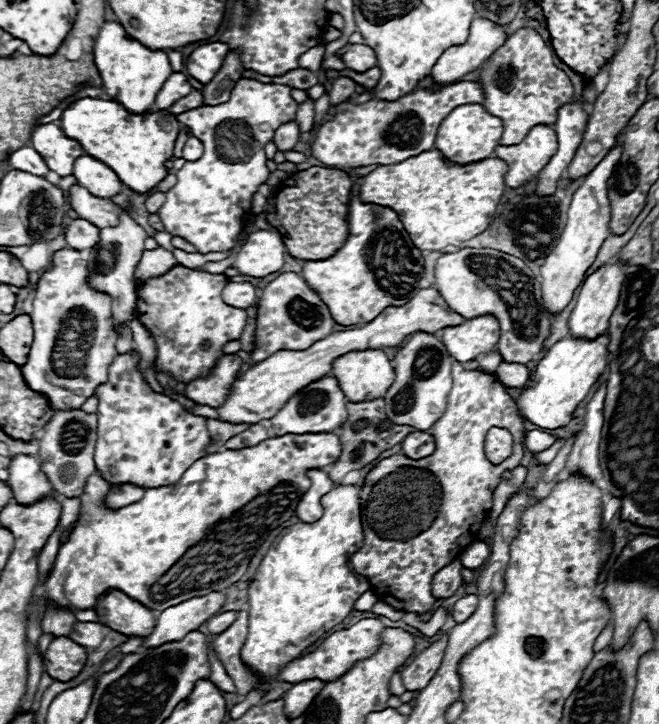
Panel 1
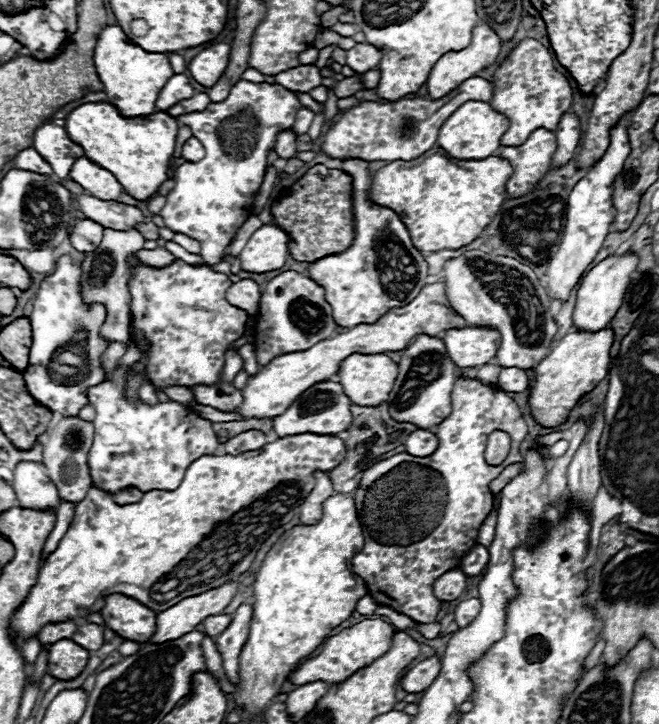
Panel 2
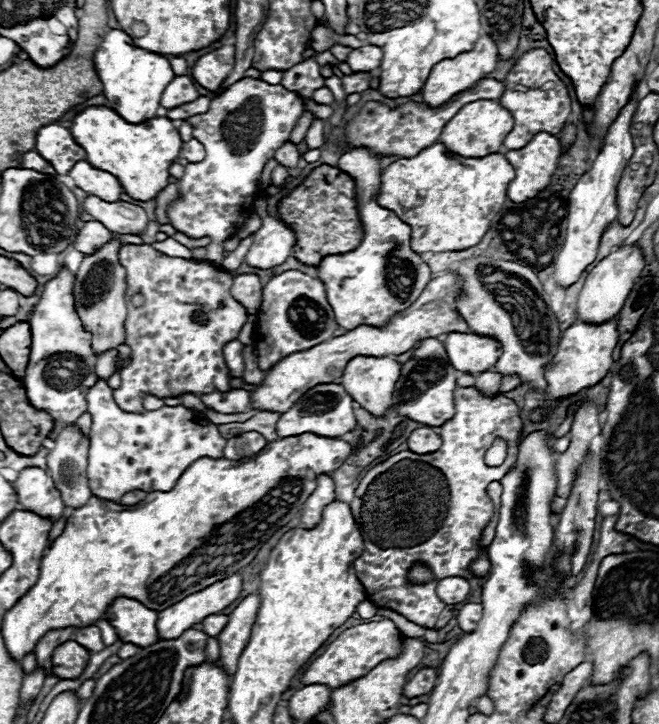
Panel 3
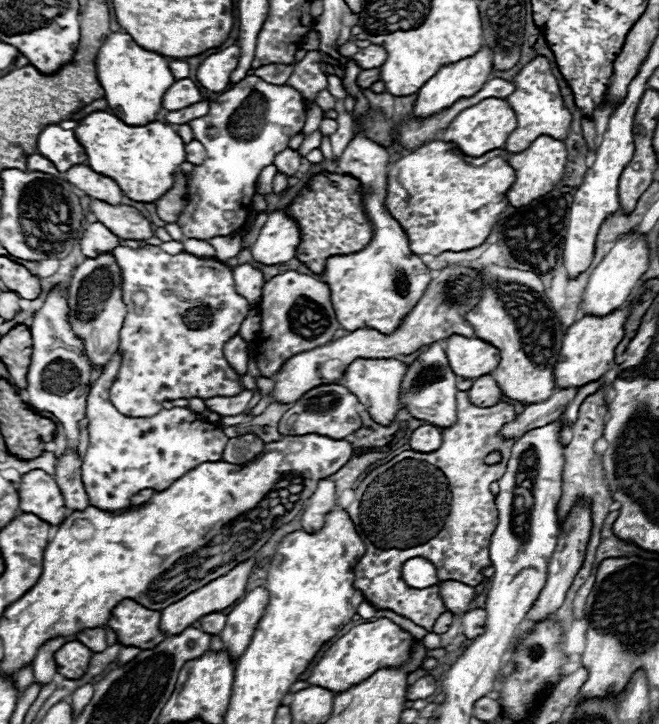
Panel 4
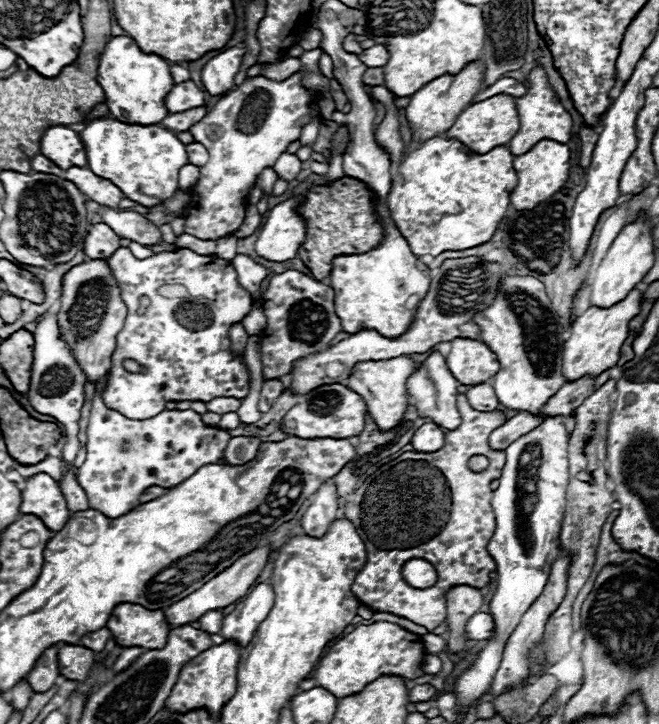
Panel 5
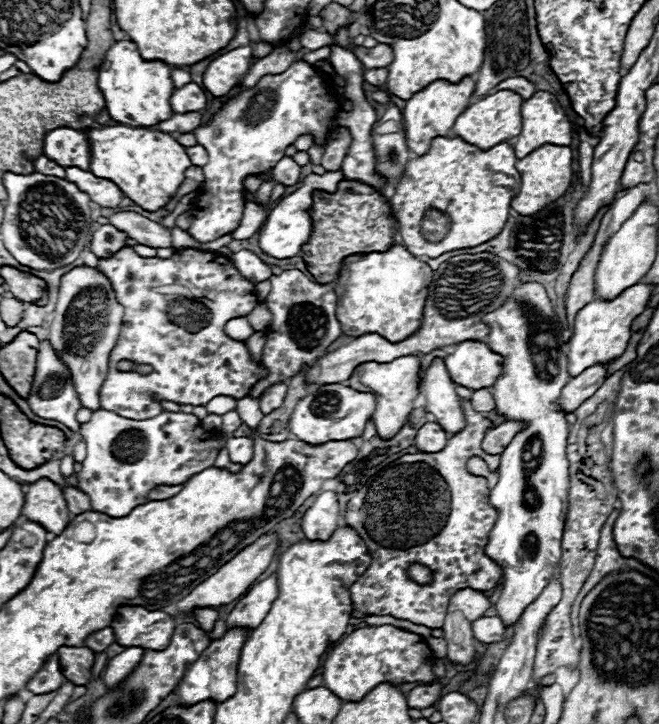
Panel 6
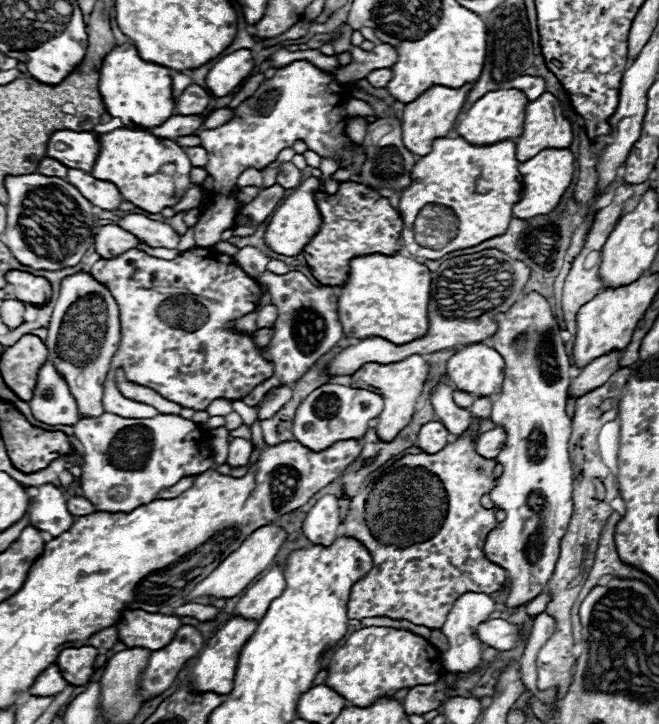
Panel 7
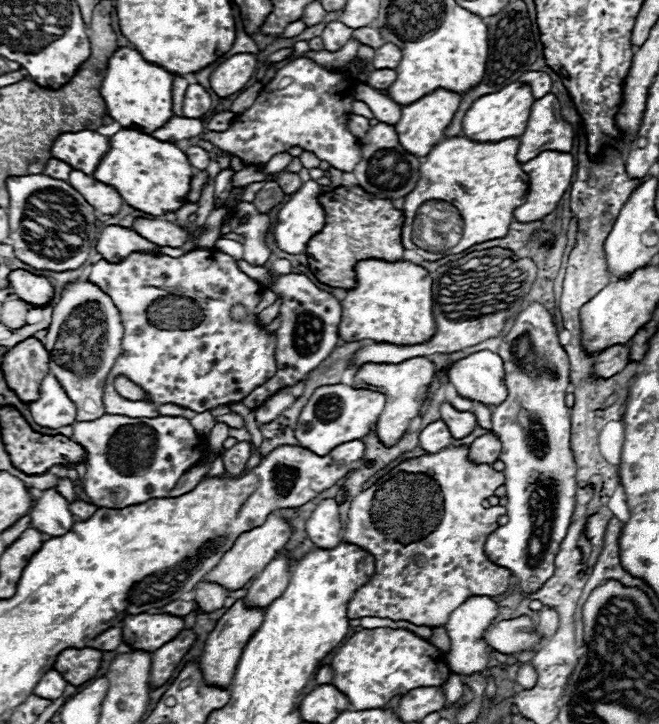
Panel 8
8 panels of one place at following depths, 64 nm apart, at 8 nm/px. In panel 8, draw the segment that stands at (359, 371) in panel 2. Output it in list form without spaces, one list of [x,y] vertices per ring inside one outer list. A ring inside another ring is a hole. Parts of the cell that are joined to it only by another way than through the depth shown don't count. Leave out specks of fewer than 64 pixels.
[[[416,356],[416,358],[404,360],[400,364],[366,362],[360,368],[360,372],[354,378],[356,388],[370,388],[370,390],[382,392],[386,396],[386,410],[380,414],[380,418],[376,422],[376,428],[374,428],[376,436],[380,438],[380,442],[384,446],[394,446],[404,436],[410,420],[420,414],[420,408],[426,400],[428,388],[434,380],[434,374],[436,374],[436,366],[424,356]]]

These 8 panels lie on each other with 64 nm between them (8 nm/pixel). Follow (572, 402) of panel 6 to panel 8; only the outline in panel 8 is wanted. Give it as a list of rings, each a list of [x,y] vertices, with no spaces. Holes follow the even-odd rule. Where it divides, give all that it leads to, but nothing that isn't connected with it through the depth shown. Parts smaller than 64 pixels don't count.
[[[630,342],[606,348],[596,360],[596,374],[602,378],[618,374],[628,364],[628,356],[630,356]]]

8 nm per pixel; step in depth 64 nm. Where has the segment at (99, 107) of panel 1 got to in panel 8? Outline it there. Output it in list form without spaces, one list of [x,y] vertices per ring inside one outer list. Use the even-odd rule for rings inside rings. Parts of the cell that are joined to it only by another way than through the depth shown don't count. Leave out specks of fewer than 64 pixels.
[[[130,128],[114,134],[110,138],[110,144],[112,148],[92,174],[98,182],[108,182],[108,186],[116,186],[128,206],[152,216],[176,212],[184,206],[184,198],[190,192],[194,168],[188,162],[188,156],[180,148],[176,148],[176,144],[160,142],[150,134]]]

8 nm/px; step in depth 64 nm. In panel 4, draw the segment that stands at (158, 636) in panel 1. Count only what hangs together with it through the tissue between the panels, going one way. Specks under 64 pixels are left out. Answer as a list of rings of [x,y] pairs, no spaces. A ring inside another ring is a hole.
[[[248,558],[248,560],[240,562],[238,566],[234,566],[228,574],[224,574],[224,576],[208,582],[206,586],[202,586],[200,590],[188,594],[180,602],[174,602],[172,606],[164,608],[162,610],[162,622],[160,622],[160,628],[164,630],[164,634],[178,634],[180,630],[184,630],[184,626],[192,626],[204,614],[210,614],[212,610],[224,610],[230,604],[234,604],[238,598],[242,598],[246,594],[246,584],[250,580],[252,568],[254,568],[254,558]]]

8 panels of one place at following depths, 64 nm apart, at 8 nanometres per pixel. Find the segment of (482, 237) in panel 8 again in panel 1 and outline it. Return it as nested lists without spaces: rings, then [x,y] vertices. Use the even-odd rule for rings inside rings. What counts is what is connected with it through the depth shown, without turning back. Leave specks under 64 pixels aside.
[[[428,150],[418,156],[412,156],[404,162],[388,164],[388,166],[378,166],[374,172],[362,178],[362,188],[360,188],[360,198],[362,202],[368,204],[380,204],[392,208],[400,220],[404,222],[404,228],[408,230],[412,244],[418,250],[442,250],[446,246],[462,246],[464,242],[472,240],[480,232],[488,228],[492,222],[492,216],[500,204],[500,198],[504,194],[504,178],[506,178],[508,166],[500,158],[486,158],[480,162],[472,164],[454,164],[448,162],[440,150]]]

